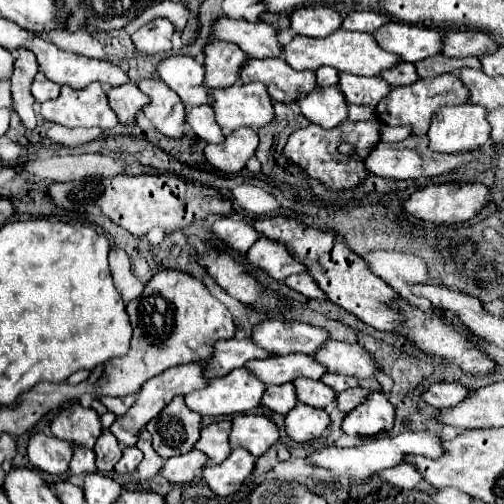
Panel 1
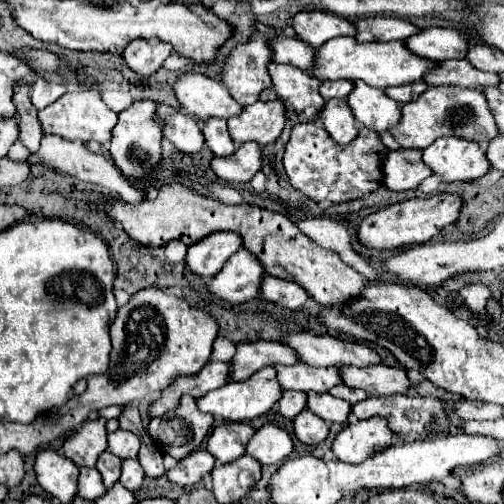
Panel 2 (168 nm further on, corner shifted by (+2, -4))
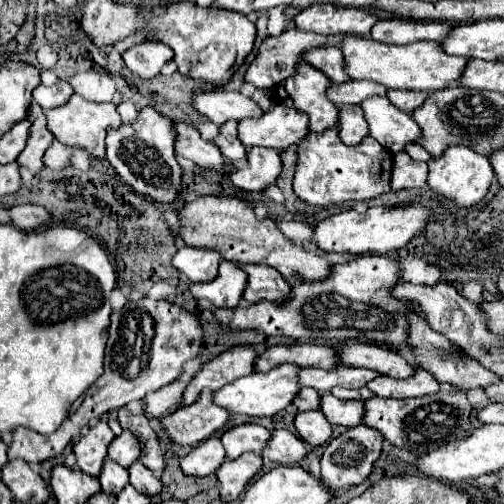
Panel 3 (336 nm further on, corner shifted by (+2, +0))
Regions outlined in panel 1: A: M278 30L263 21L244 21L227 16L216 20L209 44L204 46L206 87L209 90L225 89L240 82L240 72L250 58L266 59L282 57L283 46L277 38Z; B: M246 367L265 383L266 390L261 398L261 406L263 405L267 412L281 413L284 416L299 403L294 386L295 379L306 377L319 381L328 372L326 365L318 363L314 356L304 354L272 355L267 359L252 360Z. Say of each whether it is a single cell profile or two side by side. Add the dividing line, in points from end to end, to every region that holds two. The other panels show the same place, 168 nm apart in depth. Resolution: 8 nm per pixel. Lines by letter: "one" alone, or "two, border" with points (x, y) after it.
A: two, border (211, 40), (221, 39), (234, 42), (249, 58)
B: two, border (293, 382), (290, 381), (276, 385), (268, 384), (266, 386)

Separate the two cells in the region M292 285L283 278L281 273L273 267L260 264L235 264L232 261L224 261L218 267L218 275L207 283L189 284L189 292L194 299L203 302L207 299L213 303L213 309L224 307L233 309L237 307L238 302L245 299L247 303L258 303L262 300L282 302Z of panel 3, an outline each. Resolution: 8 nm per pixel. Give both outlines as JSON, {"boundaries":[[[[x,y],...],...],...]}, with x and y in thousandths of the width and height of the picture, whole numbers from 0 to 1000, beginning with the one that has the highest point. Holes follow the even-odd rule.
{"boundaries":[[[[444,518],[433,530],[433,546],[411,562],[375,563],[375,579],[385,593],[423,601],[423,613],[444,609],[462,613],[478,597],[488,567],[488,542],[460,518]]],[[[472,524],[488,542],[488,567],[480,593],[490,601],[520,595],[560,599],[579,565],[542,530],[516,524]]]]}

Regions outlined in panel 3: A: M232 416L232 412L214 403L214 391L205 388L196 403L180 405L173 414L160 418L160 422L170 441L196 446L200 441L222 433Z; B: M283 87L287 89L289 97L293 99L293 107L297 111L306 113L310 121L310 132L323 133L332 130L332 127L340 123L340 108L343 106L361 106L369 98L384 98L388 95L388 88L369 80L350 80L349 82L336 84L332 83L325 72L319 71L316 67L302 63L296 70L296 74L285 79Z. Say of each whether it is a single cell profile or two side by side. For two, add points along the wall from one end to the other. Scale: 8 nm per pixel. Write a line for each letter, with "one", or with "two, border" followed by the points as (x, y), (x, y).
A: one
B: two, border (332, 83), (327, 89), (327, 95), (340, 107)

